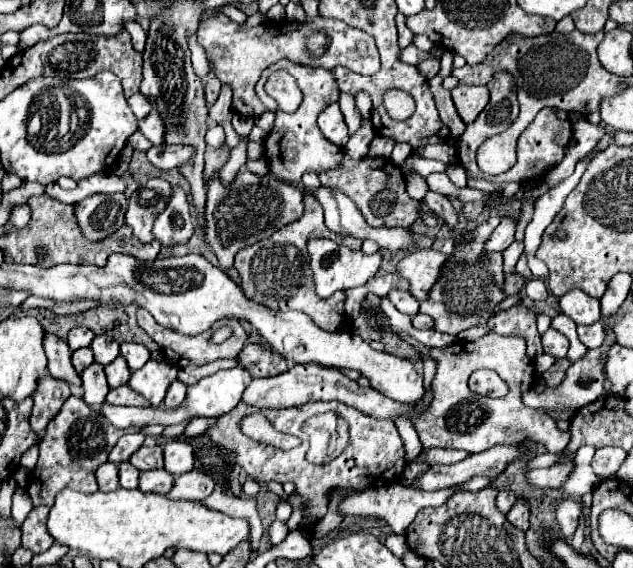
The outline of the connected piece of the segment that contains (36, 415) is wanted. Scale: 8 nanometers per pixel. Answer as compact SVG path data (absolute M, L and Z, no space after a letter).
M44 375L34 393L34 409L30 415L30 427L36 433L42 433L46 425L56 417L64 401L70 397L70 387L66 381L58 381L50 375Z

